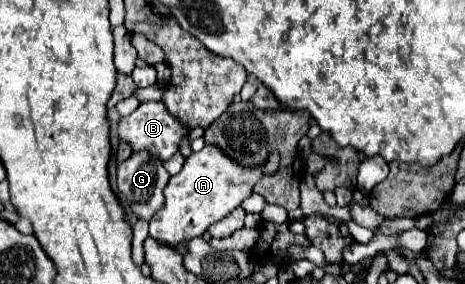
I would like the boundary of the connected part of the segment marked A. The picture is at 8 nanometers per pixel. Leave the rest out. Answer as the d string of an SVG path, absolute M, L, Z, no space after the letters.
M206 145L202 151L186 157L182 171L170 177L164 189L166 203L162 211L158 211L150 221L150 237L158 239L160 243L178 247L182 241L202 235L212 223L224 219L236 207L240 207L240 203L252 195L252 187L262 177L272 177L278 171L278 167L280 167L278 151L272 151L262 165L244 167L242 163L226 155L220 147Z

